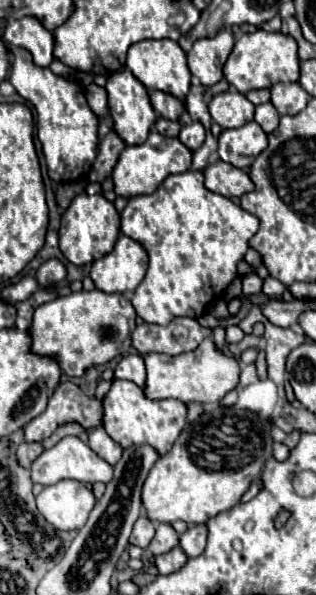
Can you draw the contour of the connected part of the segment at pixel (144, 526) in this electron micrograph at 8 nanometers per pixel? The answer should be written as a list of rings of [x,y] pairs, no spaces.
[[[141,515],[141,517],[135,521],[135,525],[133,525],[133,533],[129,535],[129,543],[131,543],[131,545],[137,545],[137,547],[141,547],[141,549],[147,549],[147,545],[149,545],[151,539],[153,539],[153,535],[155,535],[155,525],[153,525],[153,521],[149,521],[145,515]]]

